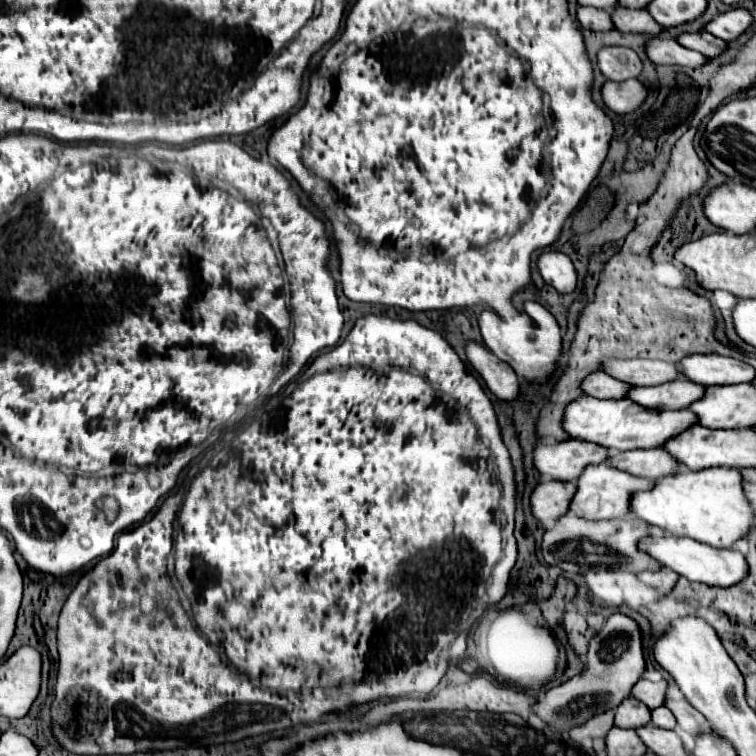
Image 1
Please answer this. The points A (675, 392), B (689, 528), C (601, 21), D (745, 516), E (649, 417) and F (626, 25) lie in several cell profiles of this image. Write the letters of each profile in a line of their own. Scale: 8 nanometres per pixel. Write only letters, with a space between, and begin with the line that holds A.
A
B D
C
E
F

